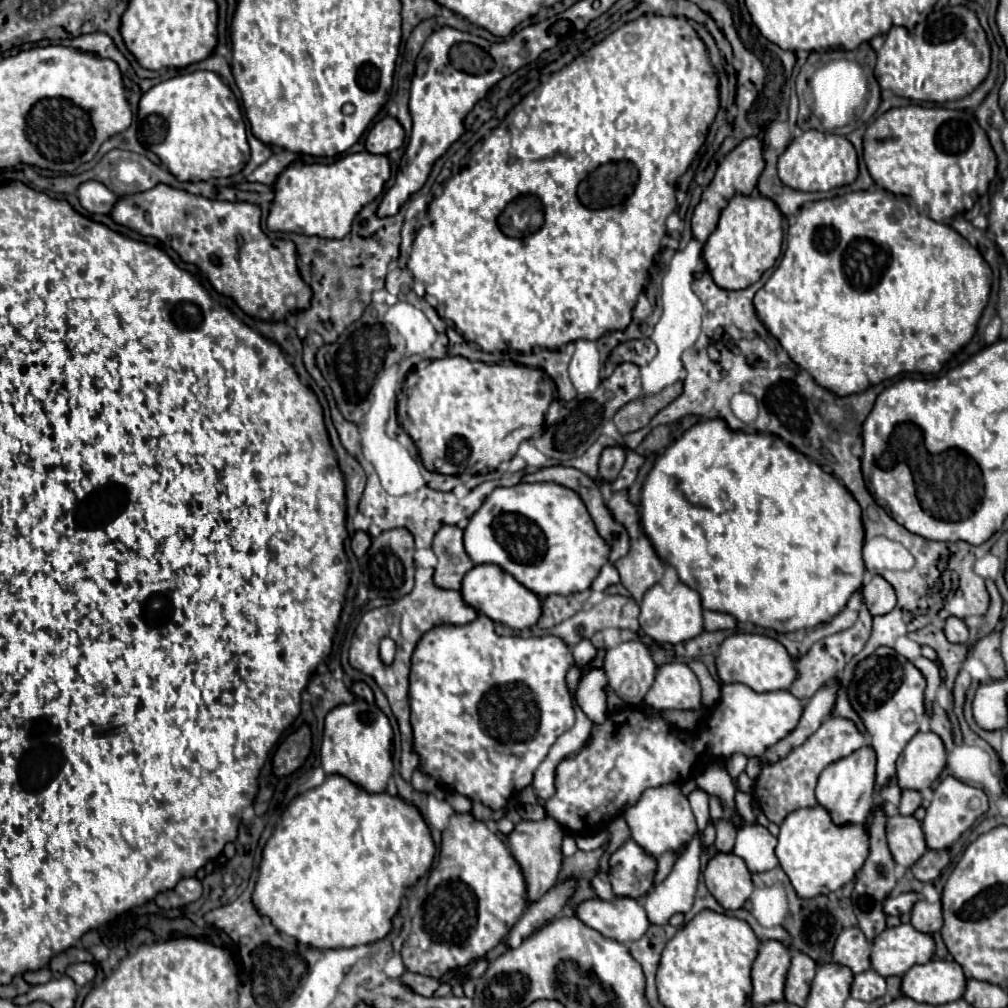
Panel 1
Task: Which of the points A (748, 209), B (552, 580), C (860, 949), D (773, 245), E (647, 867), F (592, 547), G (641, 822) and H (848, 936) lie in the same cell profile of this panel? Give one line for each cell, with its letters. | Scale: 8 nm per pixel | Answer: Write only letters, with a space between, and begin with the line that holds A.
A D
B F
C H
E
G

